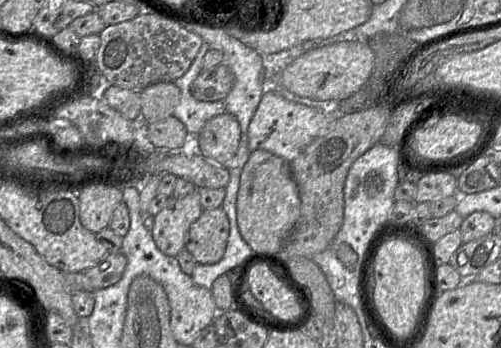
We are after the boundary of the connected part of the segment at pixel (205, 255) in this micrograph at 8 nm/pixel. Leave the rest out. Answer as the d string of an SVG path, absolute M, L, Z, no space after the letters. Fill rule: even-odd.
M221 207L203 210L189 228L185 249L198 264L216 264L225 254L229 230L229 219Z

